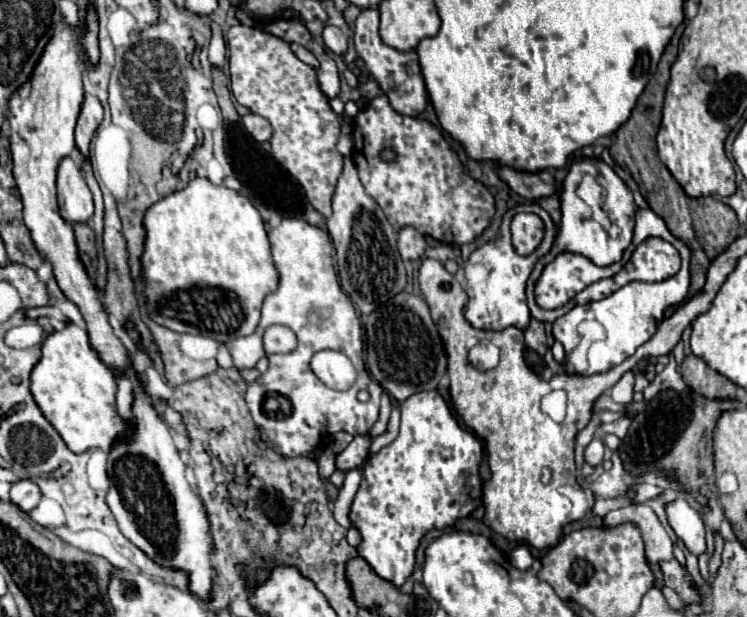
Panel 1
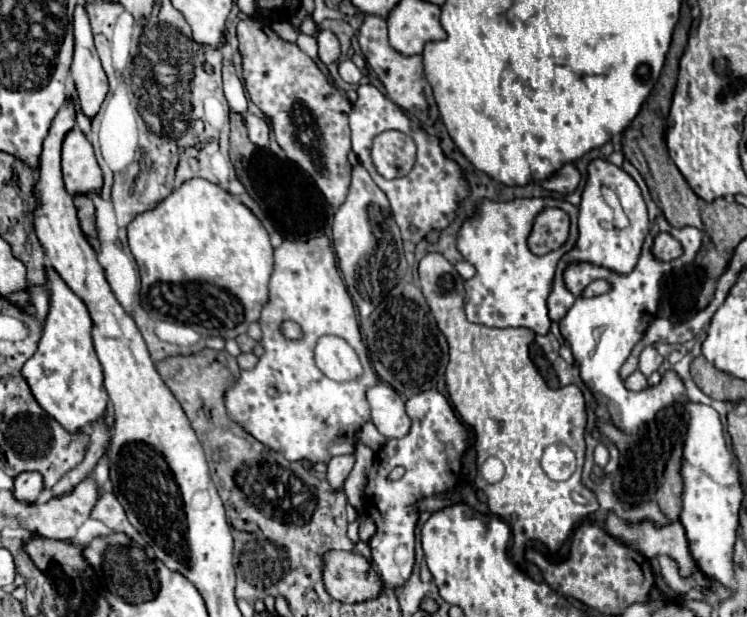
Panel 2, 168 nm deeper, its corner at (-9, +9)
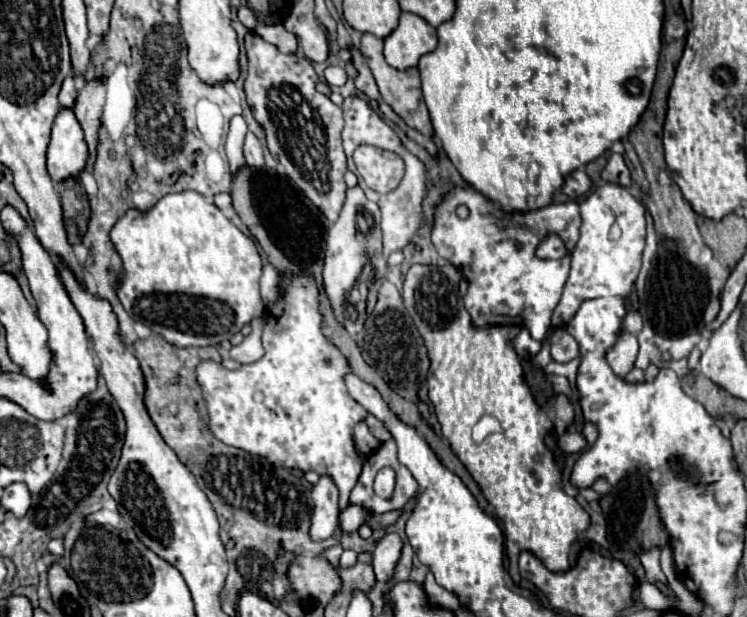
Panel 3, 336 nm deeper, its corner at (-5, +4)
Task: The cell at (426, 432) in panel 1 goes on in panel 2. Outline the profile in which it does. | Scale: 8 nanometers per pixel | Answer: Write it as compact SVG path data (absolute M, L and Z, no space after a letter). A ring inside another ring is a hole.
M436 388L412 396L406 402L406 412L408 412L408 416L412 420L412 428L410 428L408 436L404 436L400 440L388 440L376 452L374 466L372 466L370 474L368 474L368 484L366 484L366 490L364 490L364 512L374 520L376 528L378 528L376 534L370 538L372 562L374 562L376 570L378 570L382 582L392 590L402 586L412 574L412 566L414 566L414 528L416 528L416 520L418 520L414 504L420 498L428 498L428 496L434 496L438 492L452 490L458 484L458 480L460 480L460 460L462 460L462 454L464 454L466 446L468 446L466 428L458 422L452 406L448 404L448 400ZM396 466L402 466L406 472L404 472L404 476L400 480L390 482L388 474Z

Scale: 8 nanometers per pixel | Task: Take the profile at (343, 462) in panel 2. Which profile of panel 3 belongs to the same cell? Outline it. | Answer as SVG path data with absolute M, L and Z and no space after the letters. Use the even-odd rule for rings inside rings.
M320 477L320 481L312 487L312 499L314 515L310 535L314 541L322 541L328 539L338 525L338 487L334 485L332 477Z

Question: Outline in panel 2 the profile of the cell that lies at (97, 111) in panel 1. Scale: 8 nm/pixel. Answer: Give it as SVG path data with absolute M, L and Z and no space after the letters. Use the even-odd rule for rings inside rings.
M76 4L74 10L74 60L70 76L80 100L82 112L92 118L108 92L108 78L102 70L100 58L92 42L92 30L84 4Z

